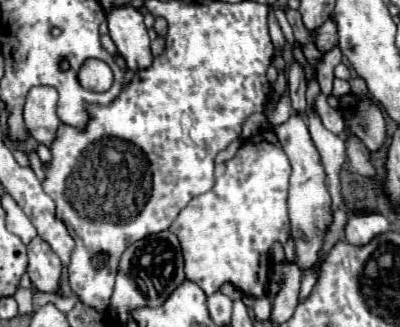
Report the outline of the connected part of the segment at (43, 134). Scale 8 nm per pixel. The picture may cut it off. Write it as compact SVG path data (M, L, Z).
M39 85L33 87L27 95L25 109L23 109L23 119L27 131L39 141L49 147L49 141L53 141L53 133L57 131L57 125L61 123L57 113L57 91L55 87L49 85Z

